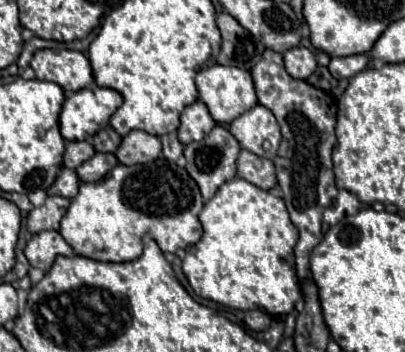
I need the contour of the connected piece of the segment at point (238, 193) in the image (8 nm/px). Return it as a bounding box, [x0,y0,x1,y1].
[183,177,301,315]

